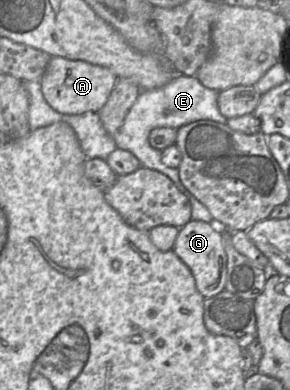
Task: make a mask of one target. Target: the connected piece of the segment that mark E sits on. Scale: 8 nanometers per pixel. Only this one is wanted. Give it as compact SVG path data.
M183 74L176 76L164 86L151 90L142 90L126 115L123 125L113 137L116 147L127 150L135 155L140 161L141 166L156 170L173 181L178 190L188 198L191 204L191 220L207 223L213 221L209 210L182 184L178 168L170 168L162 163L161 151L150 145L148 137L150 132L157 127L178 129L183 125L199 120L211 120L222 124L227 123L227 118L220 113L218 108L218 93L219 91L203 86L196 76Z

